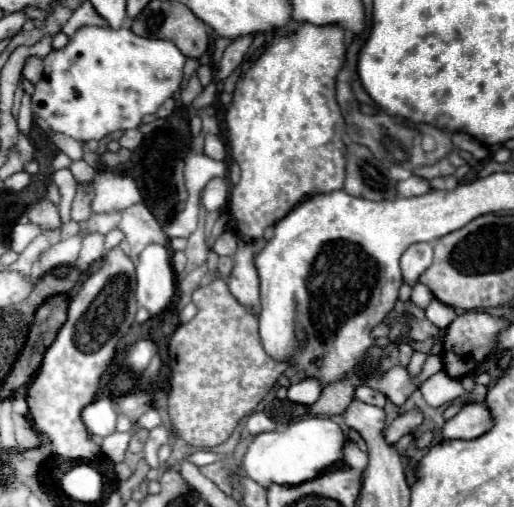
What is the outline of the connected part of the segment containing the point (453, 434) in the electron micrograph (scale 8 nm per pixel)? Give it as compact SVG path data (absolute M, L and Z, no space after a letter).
M467 404L463 410L445 422L443 426L443 438L445 440L473 440L481 434L485 434L493 426L489 408L485 404Z

